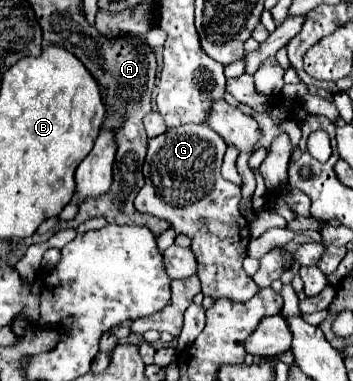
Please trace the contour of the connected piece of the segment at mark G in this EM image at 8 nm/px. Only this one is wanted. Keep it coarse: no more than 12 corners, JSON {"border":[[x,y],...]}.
{"border":[[203,124],[151,138],[135,208],[191,238],[205,296],[247,302],[251,236]]}

